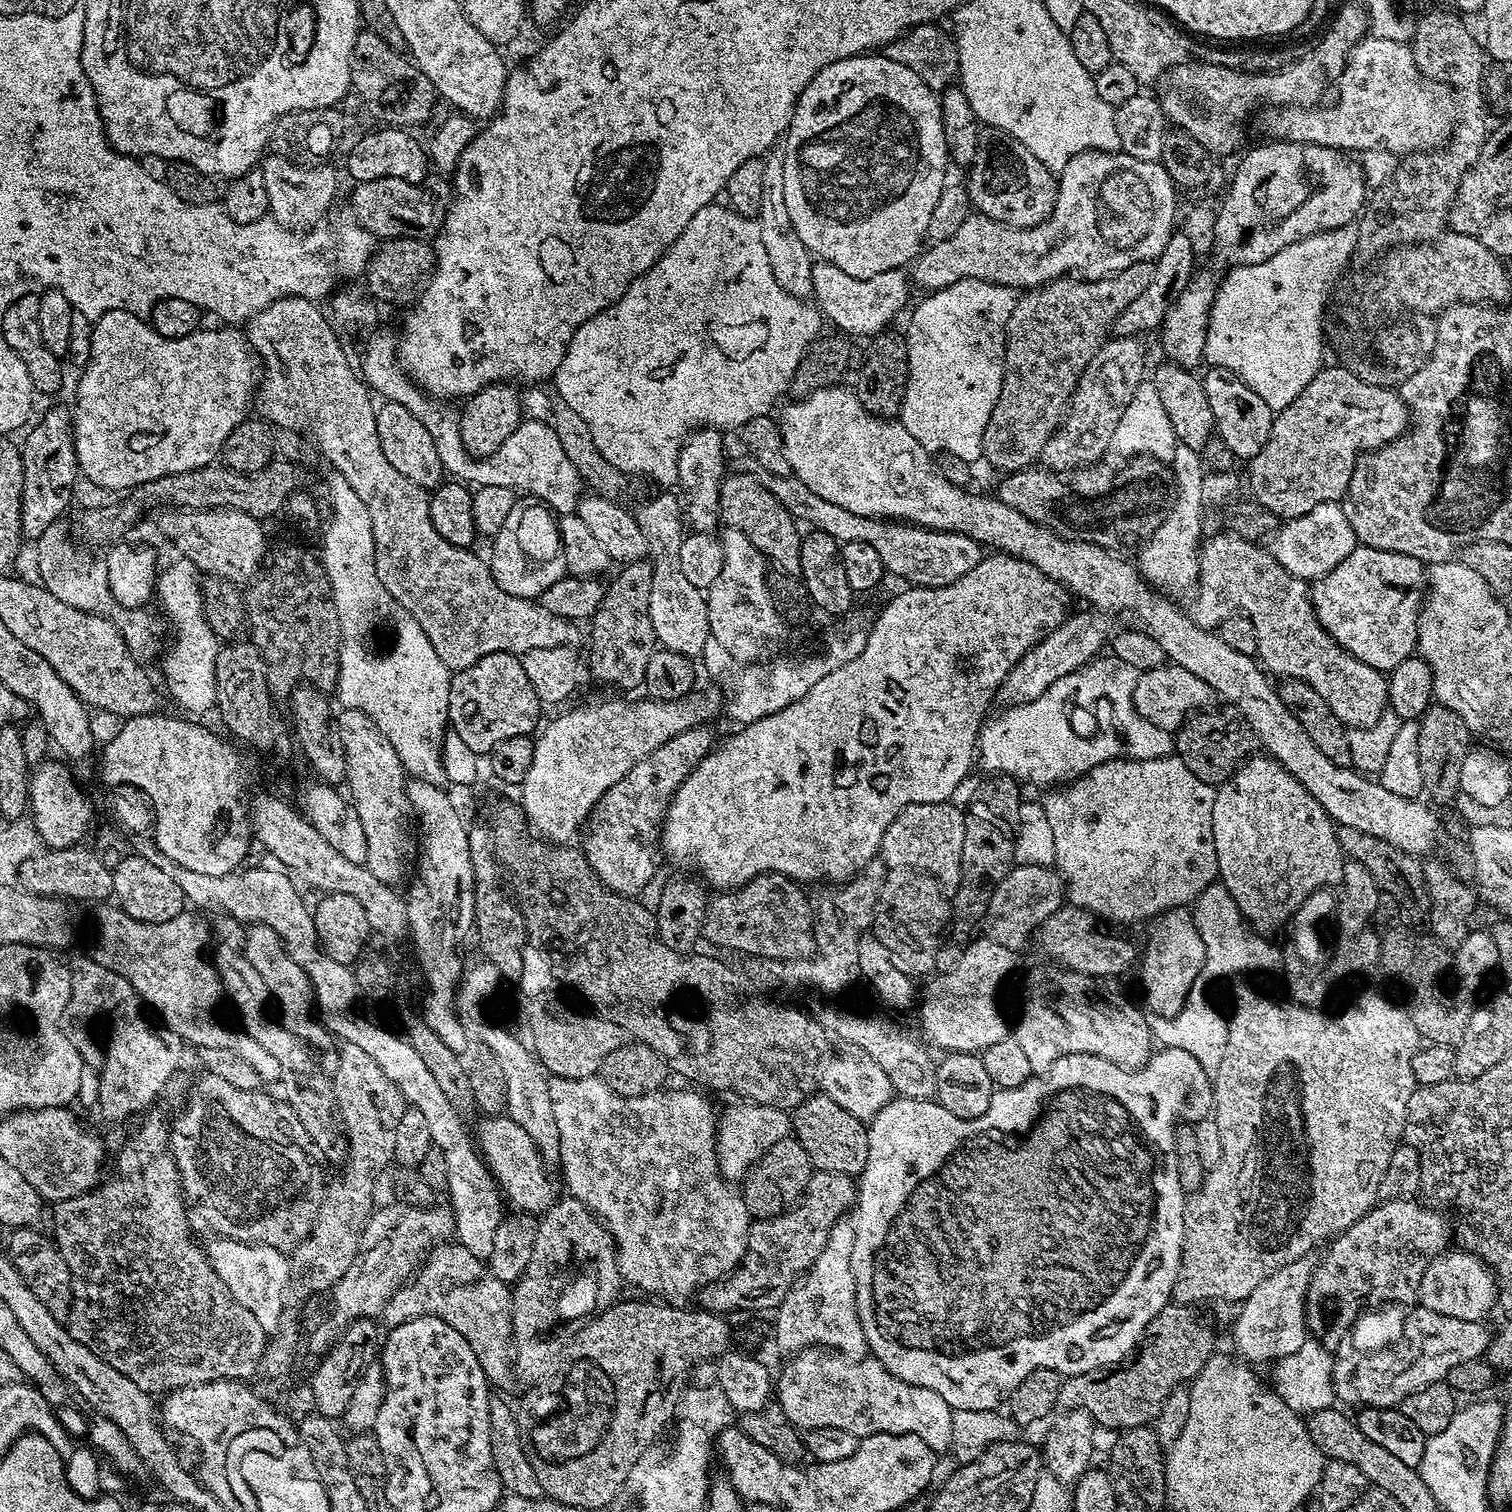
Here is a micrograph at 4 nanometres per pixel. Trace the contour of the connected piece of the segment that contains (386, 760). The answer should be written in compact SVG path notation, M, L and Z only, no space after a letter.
M358 708L341 709L336 725L346 751L349 797L366 831L366 867L383 884L396 886L409 877L418 853L414 813L407 794L408 773L394 746L368 713Z

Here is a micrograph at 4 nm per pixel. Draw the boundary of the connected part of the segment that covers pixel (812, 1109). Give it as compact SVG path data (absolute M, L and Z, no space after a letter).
M813 1094L794 1110L790 1120L795 1139L810 1154L813 1165L821 1172L842 1172L856 1178L861 1175L868 1157L868 1133L865 1121L859 1120L834 1102L834 1098Z

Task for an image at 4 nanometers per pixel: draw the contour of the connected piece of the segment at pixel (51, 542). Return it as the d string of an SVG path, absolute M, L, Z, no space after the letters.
M53 531L38 541L41 576L39 579L42 581L43 587L47 588L50 594L54 594L54 598L58 598L83 612L111 613L111 608L114 608L114 597L108 583L107 563L92 564L91 558L86 553L79 552L58 531Z

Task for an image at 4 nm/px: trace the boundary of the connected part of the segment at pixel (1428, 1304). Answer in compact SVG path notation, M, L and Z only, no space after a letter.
M1445 1250L1439 1256L1435 1256L1433 1260L1429 1260L1426 1270L1422 1274L1422 1282L1420 1283L1419 1303L1425 1308L1434 1310L1443 1316L1450 1318L1462 1318L1463 1320L1483 1321L1484 1315L1491 1313L1494 1308L1494 1273L1479 1256L1475 1256L1473 1252L1467 1250L1459 1250L1460 1252L1452 1252L1453 1250Z

